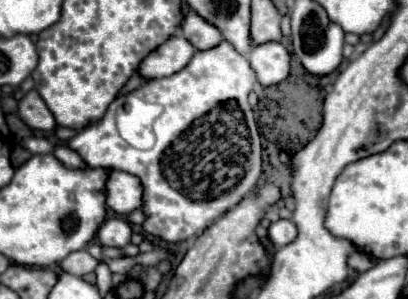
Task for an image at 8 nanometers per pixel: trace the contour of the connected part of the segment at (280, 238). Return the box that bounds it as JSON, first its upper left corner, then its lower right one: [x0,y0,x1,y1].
[269,220,297,248]

